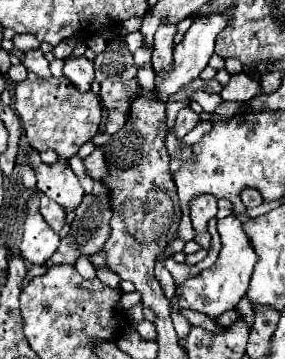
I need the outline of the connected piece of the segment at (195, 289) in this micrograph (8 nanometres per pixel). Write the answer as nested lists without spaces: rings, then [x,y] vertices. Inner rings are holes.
[[[230,215],[230,217],[218,219],[218,233],[222,237],[222,249],[216,263],[210,269],[202,271],[198,277],[188,279],[180,287],[180,307],[206,313],[208,317],[218,317],[228,309],[236,309],[238,301],[248,291],[248,283],[254,271],[254,265],[258,261],[258,255],[254,253],[250,237],[242,229],[242,223],[238,217]]]

